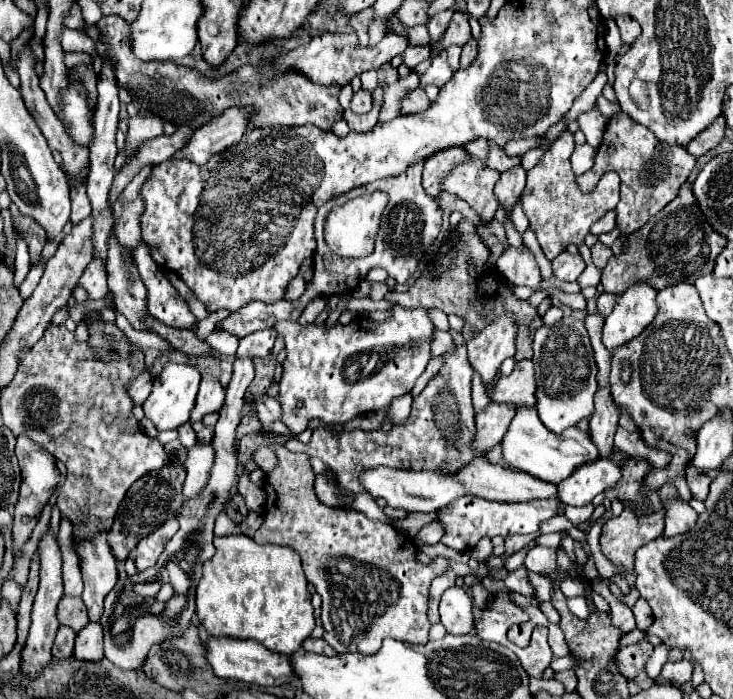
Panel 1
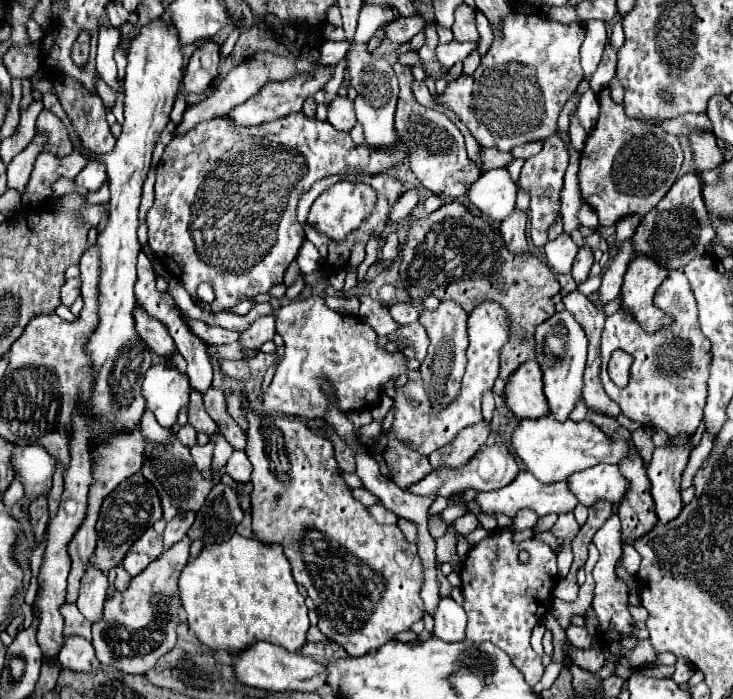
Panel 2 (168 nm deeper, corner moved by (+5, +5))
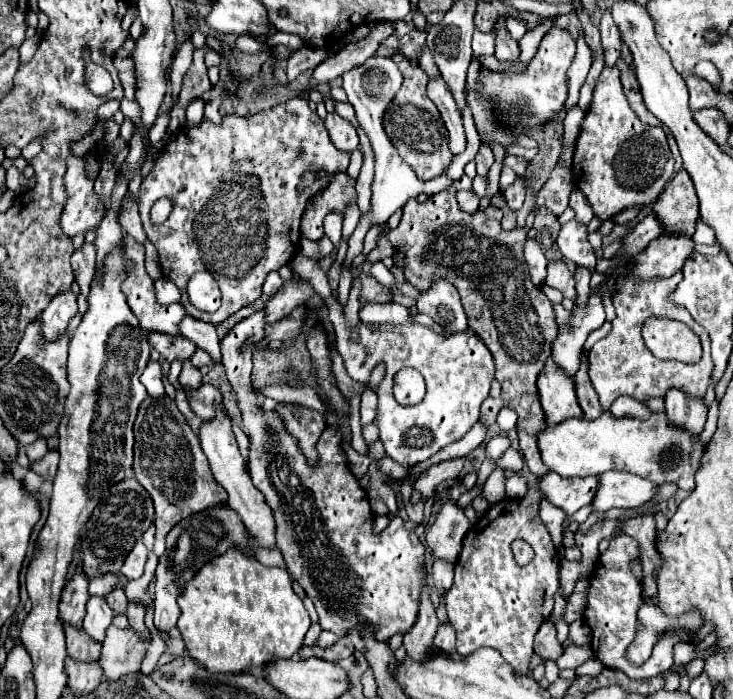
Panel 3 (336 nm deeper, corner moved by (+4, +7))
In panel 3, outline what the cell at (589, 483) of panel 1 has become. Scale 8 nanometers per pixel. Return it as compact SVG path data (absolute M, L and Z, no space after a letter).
M605 472L599 476L599 490L593 500L593 510L607 512L609 508L639 508L651 502L659 486L629 472Z

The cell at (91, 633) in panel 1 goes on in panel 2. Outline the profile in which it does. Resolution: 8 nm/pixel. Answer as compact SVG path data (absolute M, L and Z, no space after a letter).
M78 636L64 638L58 660L64 668L70 668L74 672L92 672L100 664L94 654L92 642L88 642L86 638L78 638Z

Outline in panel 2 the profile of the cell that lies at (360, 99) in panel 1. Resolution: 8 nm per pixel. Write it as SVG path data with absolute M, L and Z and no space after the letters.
M336 96L328 106L328 122L338 130L350 132L356 124L354 100L350 100L348 96Z

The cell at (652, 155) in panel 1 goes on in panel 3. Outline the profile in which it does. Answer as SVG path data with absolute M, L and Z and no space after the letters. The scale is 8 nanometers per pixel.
M605 66L593 92L593 102L581 122L573 152L575 186L589 200L595 216L605 222L635 204L649 206L673 176L673 154L661 126L645 126L629 108L619 80L619 68Z

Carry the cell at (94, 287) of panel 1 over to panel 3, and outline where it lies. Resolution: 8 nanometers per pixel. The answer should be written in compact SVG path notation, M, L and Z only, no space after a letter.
M73 292L55 296L49 306L41 312L41 338L45 342L55 342L67 334L69 320L77 314L77 298Z

